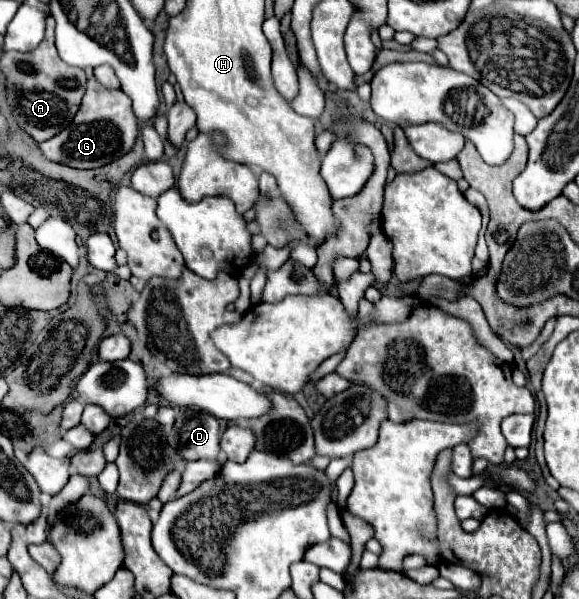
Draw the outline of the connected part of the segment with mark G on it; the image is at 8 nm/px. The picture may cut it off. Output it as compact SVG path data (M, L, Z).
M90 69L88 87L86 87L80 111L74 117L72 125L66 127L56 137L44 141L40 149L50 161L64 163L76 169L96 169L128 153L134 147L136 137L138 137L138 121L132 113L128 95L122 89L106 89L104 85L100 85Z

